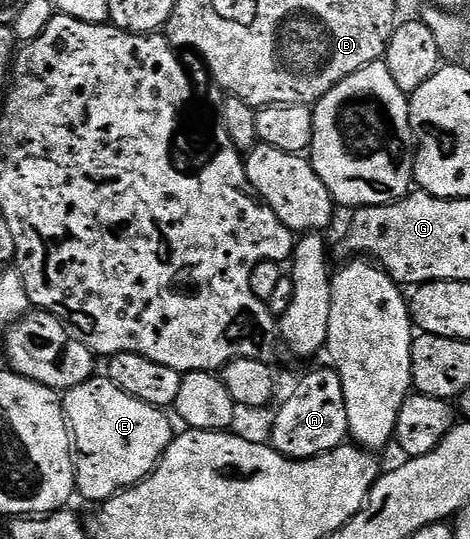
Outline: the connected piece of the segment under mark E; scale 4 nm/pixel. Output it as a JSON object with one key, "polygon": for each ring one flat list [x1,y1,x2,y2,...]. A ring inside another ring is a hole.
{"polygon":[[92,377,75,388,62,392,63,415,71,432,71,445,75,460,75,489,94,505,102,505,120,491,134,487,146,479,162,459,173,438,172,416,164,408,154,407,129,393,125,393,110,377]]}

